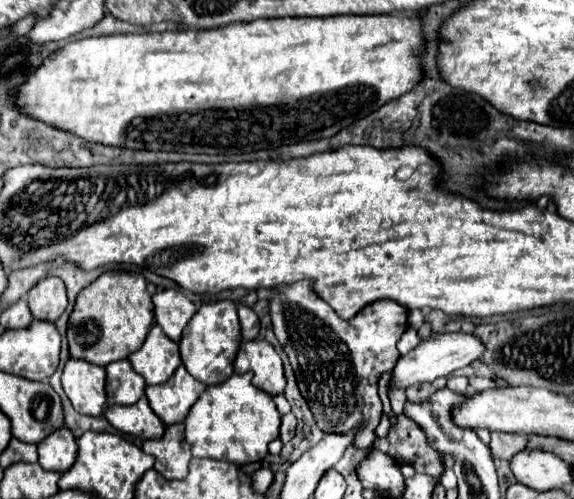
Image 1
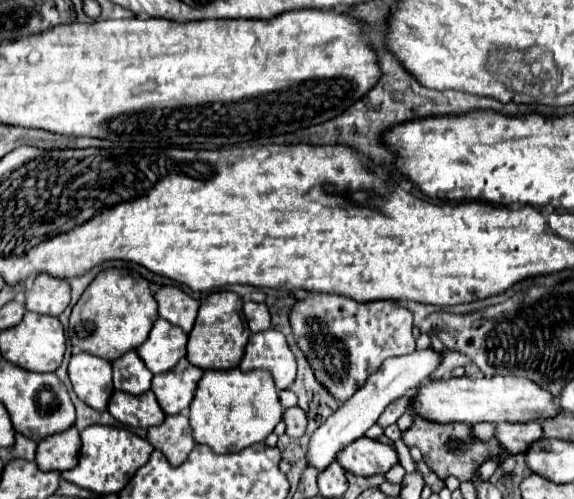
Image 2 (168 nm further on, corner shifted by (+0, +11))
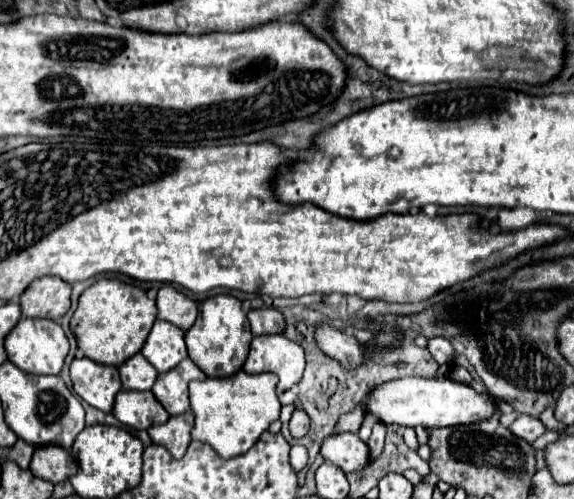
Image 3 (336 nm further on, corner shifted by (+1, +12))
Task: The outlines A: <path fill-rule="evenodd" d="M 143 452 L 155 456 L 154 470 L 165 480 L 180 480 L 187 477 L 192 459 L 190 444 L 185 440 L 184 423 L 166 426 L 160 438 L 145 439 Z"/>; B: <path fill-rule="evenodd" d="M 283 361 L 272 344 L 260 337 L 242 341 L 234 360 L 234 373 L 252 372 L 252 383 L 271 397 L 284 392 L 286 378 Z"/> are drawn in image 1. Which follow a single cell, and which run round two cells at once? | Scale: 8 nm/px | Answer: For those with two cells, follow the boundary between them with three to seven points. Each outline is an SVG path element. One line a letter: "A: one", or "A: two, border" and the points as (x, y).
A: one
B: one

